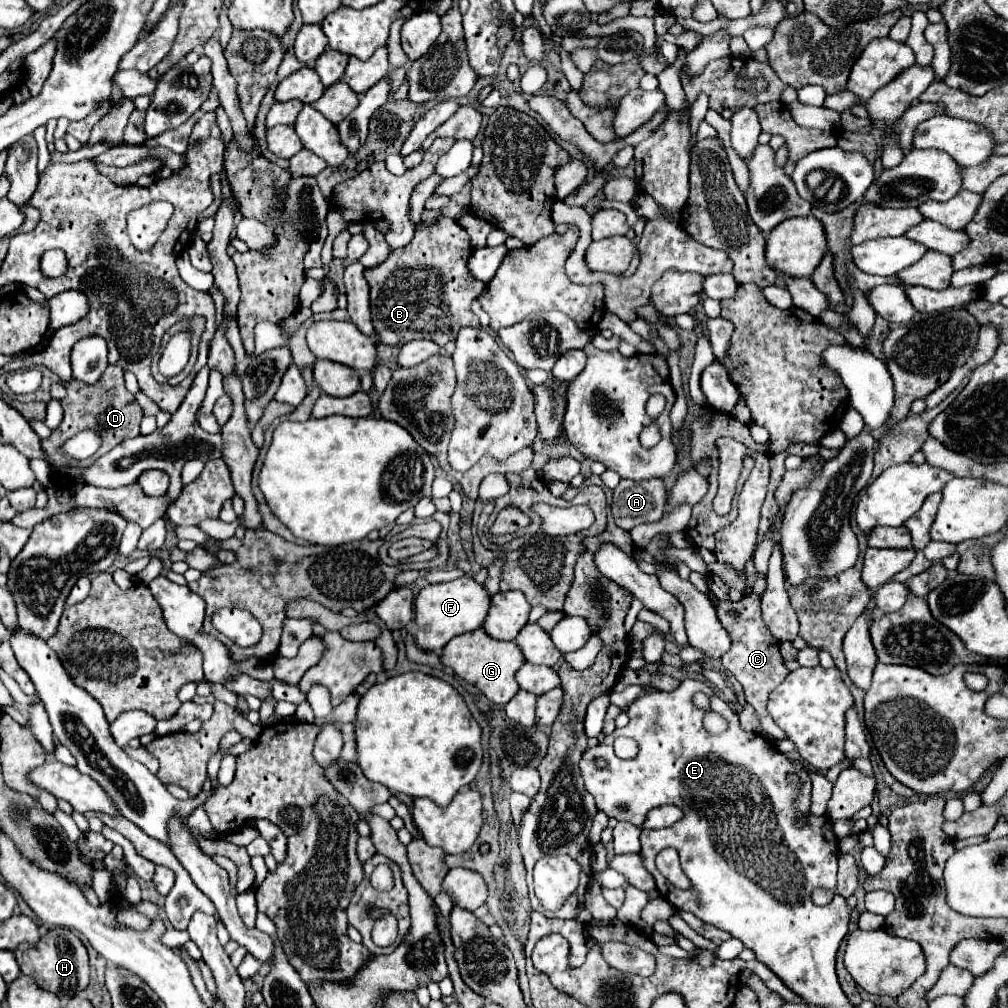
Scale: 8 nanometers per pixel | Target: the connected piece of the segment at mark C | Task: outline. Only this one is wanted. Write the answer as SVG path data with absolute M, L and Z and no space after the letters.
M746 594L740 602L720 602L718 606L718 618L724 626L724 630L728 630L728 636L732 640L730 650L722 656L722 666L734 674L734 678L742 684L744 694L746 694L746 702L754 708L758 722L760 722L760 730L768 736L768 738L786 738L782 734L780 728L776 728L774 720L768 716L766 710L766 702L768 702L768 694L780 684L780 680L784 680L784 676L788 674L788 670L784 668L780 650L778 650L778 640L768 632L760 612L754 612L754 600L760 600L754 594Z

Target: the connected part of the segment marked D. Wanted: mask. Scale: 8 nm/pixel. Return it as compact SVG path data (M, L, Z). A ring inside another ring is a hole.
M108 366L106 372L102 374L102 378L96 384L80 384L78 380L70 380L66 382L68 388L68 396L62 402L64 408L64 418L60 422L60 426L56 430L52 430L52 434L44 440L40 440L42 450L50 462L50 466L58 472L58 468L80 468L86 466L86 462L78 462L66 456L58 456L56 448L58 442L66 442L68 438L72 438L74 434L78 434L80 430L92 428L100 434L102 438L102 446L98 450L96 456L102 456L106 452L110 452L116 444L120 444L122 440L126 440L128 436L138 436L140 434L140 420L142 420L142 408L136 402L134 394L130 394L124 386L124 372L120 366ZM104 392L114 392L114 394L104 394Z

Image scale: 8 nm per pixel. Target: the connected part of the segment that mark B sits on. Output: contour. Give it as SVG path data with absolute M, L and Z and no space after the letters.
M440 216L436 224L418 224L412 242L364 272L370 286L372 320L376 336L384 346L404 346L410 340L432 340L444 346L456 340L460 328L478 328L478 316L470 310L472 300L486 288L484 282L476 280L468 272L468 258L472 246L466 230L452 218Z

